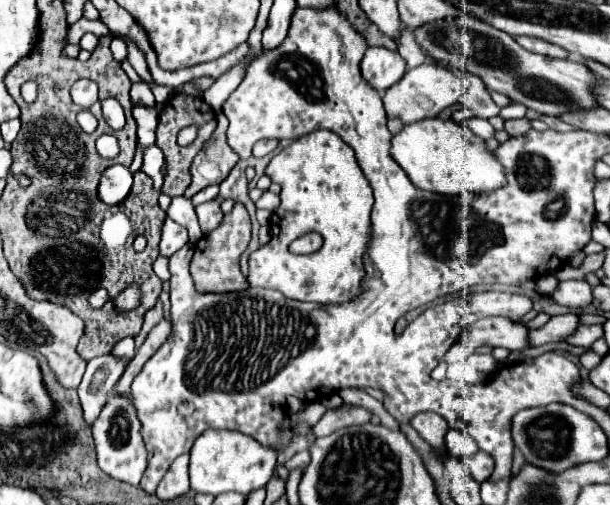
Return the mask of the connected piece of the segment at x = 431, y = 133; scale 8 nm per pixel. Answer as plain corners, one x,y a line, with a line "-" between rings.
429,118
405,126
393,136
391,154
419,190
437,192
443,196
461,196
491,194
507,186
505,170
499,160
495,160
495,154
485,148
485,140
455,120

